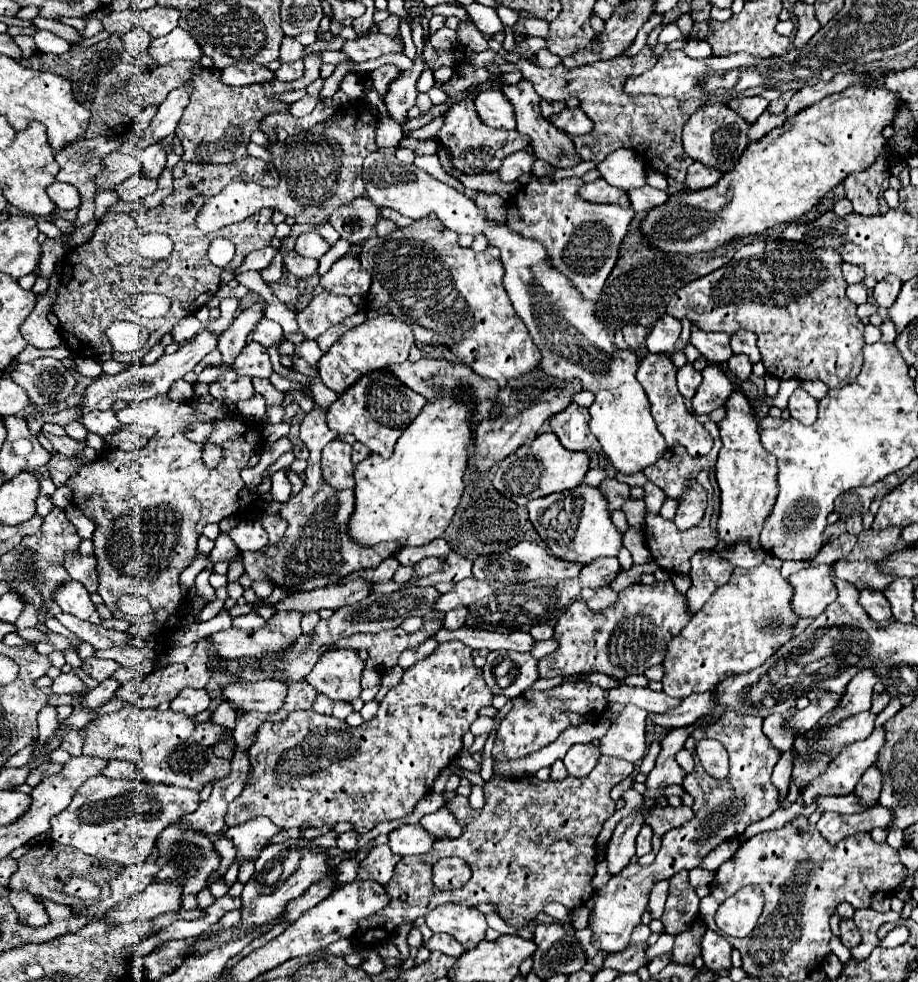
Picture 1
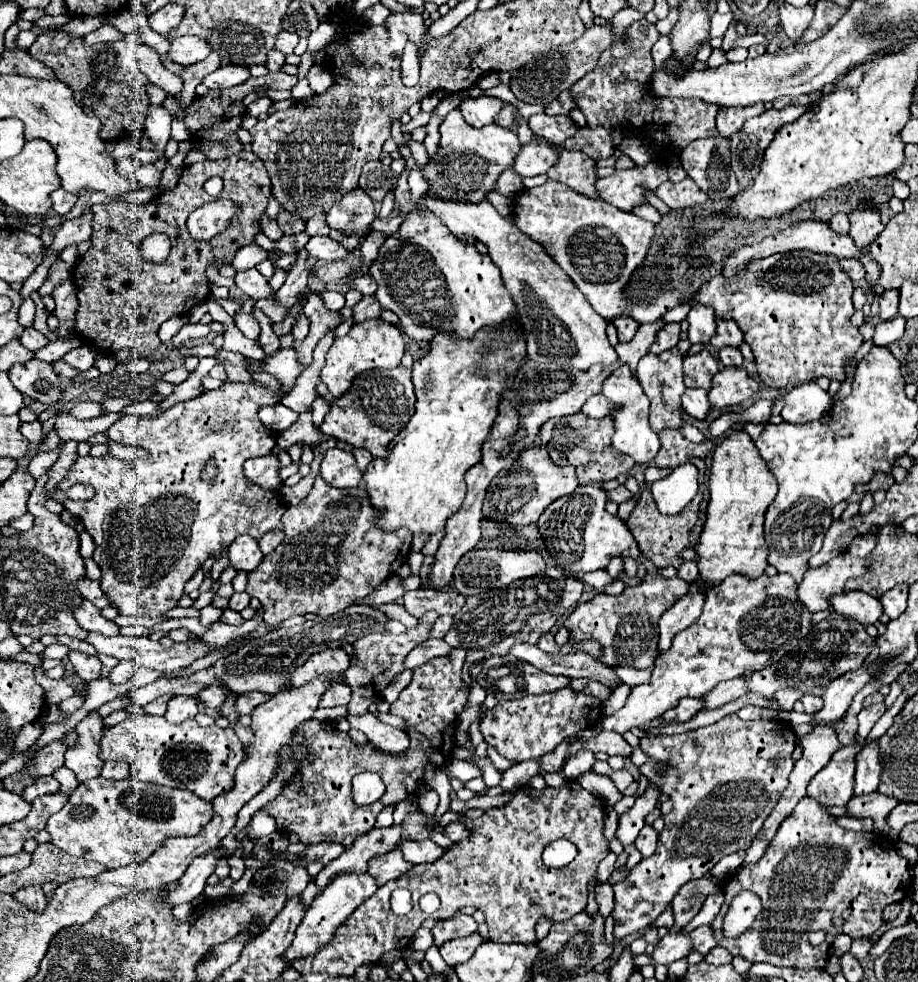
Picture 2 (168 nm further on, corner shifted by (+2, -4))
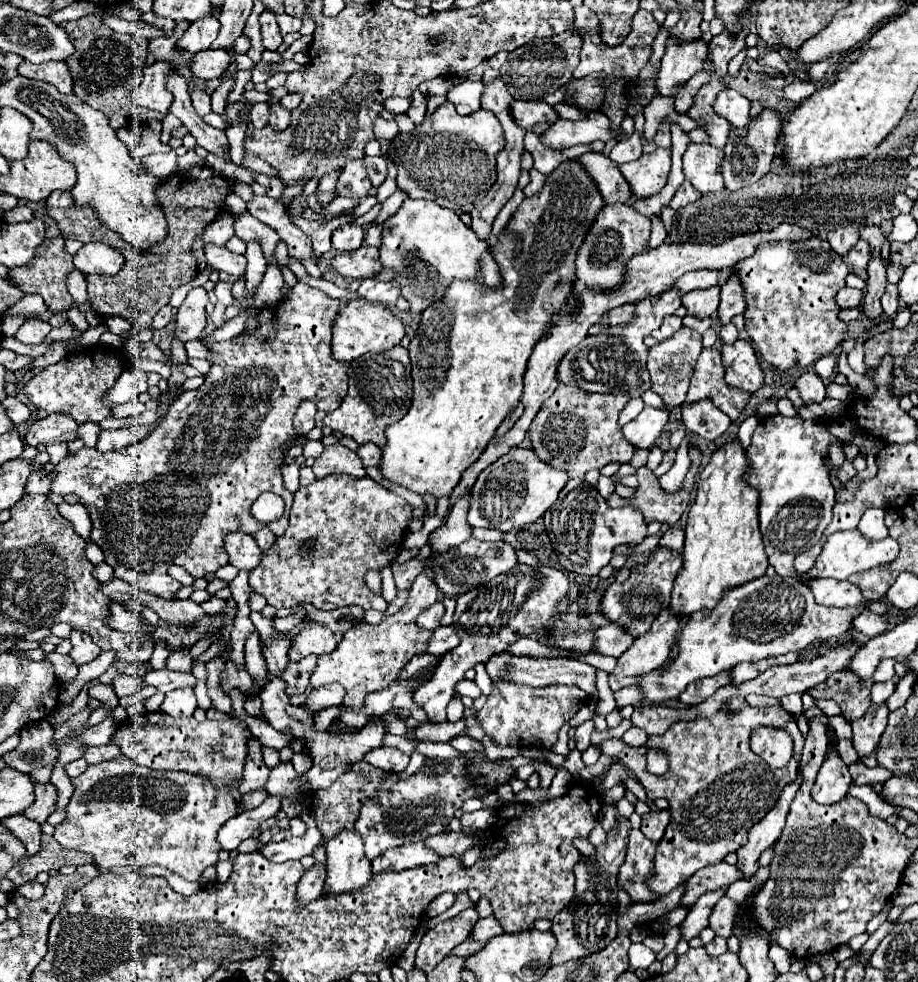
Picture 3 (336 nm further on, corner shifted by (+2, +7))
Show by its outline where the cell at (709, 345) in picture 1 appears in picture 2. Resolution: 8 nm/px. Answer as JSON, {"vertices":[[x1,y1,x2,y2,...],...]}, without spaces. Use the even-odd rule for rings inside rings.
{"vertices":[[693,305,689,315,689,341,691,343,701,343,701,345,709,345,709,339,715,335,715,313,713,307,705,307,705,305]]}

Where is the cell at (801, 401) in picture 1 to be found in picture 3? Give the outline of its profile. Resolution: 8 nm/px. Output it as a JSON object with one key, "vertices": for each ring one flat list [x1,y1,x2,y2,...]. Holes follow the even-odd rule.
{"vertices":[[803,372,797,382,795,382,801,398,811,404,811,402,823,402,825,398,825,384,815,372]]}

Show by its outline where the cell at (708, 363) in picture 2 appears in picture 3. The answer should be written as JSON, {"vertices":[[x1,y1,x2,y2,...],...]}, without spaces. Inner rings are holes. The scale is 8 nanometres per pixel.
{"vertices":[[705,348,695,364,695,372,691,376,691,386,685,398,685,404,693,404,699,400,711,400,721,412,731,416,735,422,747,402,751,400,749,392,743,392,739,388,731,388,725,384,723,376,723,360,721,352,717,348]]}

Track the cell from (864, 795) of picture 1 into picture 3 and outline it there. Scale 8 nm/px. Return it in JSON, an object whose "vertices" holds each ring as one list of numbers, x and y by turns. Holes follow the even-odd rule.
{"vertices":[[871,704,869,710,851,724,853,726,853,746,859,752,859,758,869,756,873,748,879,744,879,738,887,726,887,714,889,710,885,704,881,704,879,708]]}

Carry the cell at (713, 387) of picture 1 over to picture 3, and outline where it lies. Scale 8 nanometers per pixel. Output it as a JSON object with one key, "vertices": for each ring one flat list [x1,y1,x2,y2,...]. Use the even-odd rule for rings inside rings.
{"vertices":[[735,340,735,344,721,346,723,364,725,364,725,380,733,388,741,388,747,392,757,392,763,386,763,370,759,366,757,354,747,340]]}

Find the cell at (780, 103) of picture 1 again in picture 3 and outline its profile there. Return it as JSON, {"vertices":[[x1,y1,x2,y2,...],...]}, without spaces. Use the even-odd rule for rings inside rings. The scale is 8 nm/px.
{"vertices":[[791,80,791,82,787,82,787,88,783,88,785,96,793,102,807,100,815,90,817,90,817,86,813,82,805,82,805,80]]}

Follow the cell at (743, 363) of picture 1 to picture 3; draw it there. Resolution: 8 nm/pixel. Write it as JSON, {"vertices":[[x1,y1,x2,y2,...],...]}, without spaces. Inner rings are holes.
{"vertices":[[725,324,725,326,721,326,719,338,721,338,721,342,725,342,725,344,733,344,733,342,737,340,737,328,735,328,735,324]]}

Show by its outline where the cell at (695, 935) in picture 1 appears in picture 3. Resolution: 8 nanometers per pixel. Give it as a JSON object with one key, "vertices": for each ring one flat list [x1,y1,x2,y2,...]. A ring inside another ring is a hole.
{"vertices":[[725,896,715,906,715,910,713,910,711,918,709,918,709,926,715,930,717,936,729,938,733,934,733,928,735,928,737,912,739,912,739,902]]}

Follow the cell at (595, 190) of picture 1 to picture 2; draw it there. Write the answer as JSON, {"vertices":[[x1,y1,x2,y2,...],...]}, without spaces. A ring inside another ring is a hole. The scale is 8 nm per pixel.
{"vertices":[[651,161,643,169,627,169,615,171,615,175,597,179,595,189,599,197,621,211,631,211,635,205,643,203,645,189,657,189,663,181,667,181,667,165]]}

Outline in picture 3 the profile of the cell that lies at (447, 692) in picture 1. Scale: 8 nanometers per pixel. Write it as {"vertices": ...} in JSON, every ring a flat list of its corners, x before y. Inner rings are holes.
{"vertices":[[361,760,361,762,353,764,351,772,343,774,331,788,311,794,311,810,317,816,317,828,321,830,321,834,325,838,333,838,339,830,351,830,355,820,359,818,359,808,361,808,363,800,375,798,377,788,383,782,383,776,385,776,383,770,377,770,377,768,369,766,365,760]]}

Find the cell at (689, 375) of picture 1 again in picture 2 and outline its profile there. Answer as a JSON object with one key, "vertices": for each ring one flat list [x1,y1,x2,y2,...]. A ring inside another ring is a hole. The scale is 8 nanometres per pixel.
{"vertices":[[687,387,685,393,683,393,683,399,681,399,681,407,683,407,683,411,689,413,691,417,695,417,695,419,705,419,707,413,709,413,709,409,711,409,711,405,709,405,709,401,707,401,707,391,703,391,703,389,699,389,699,387,697,387,697,389]]}

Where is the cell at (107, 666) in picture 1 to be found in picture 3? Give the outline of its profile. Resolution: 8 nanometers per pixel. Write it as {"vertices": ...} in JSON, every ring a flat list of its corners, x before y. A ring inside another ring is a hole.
{"vertices":[[73,630,73,632,69,634,69,640,71,640,71,644,73,644,69,656,73,658,73,662,75,662,77,666,95,660,95,658,101,654,101,648,91,640,91,636,89,636,87,632]]}

